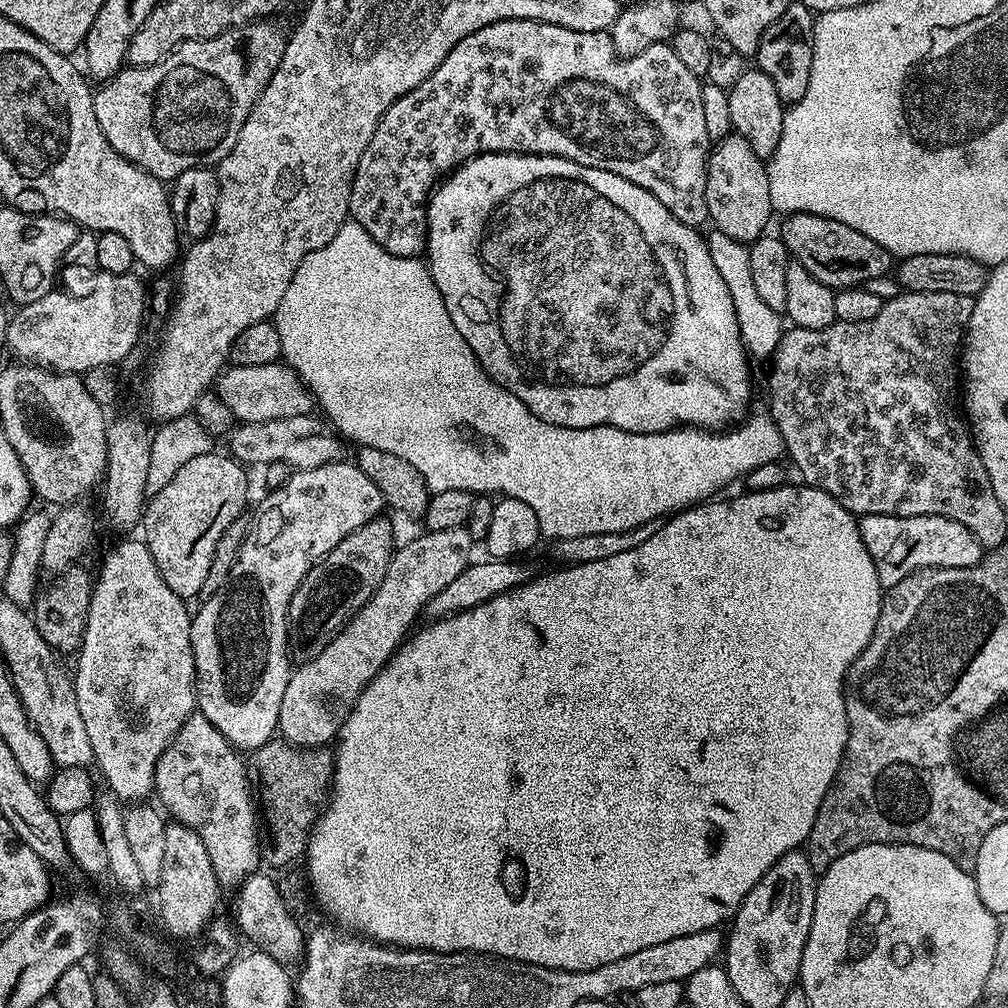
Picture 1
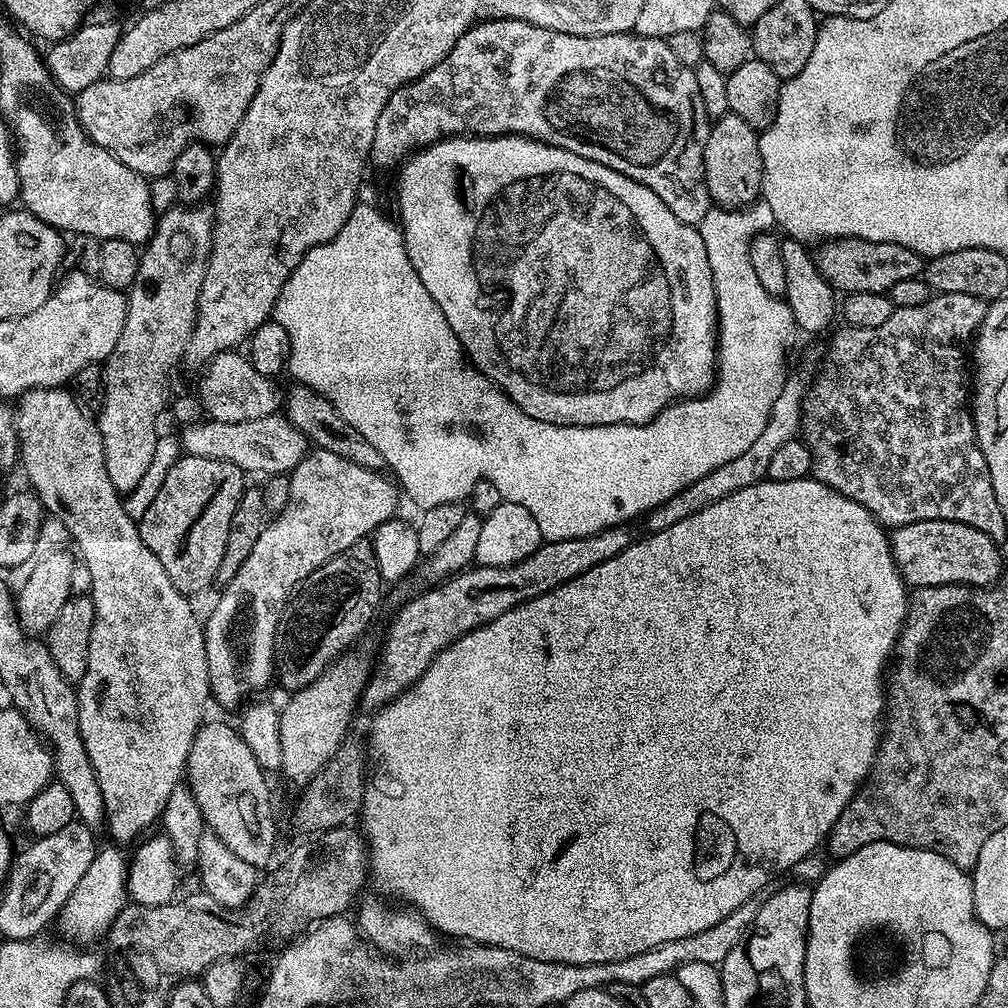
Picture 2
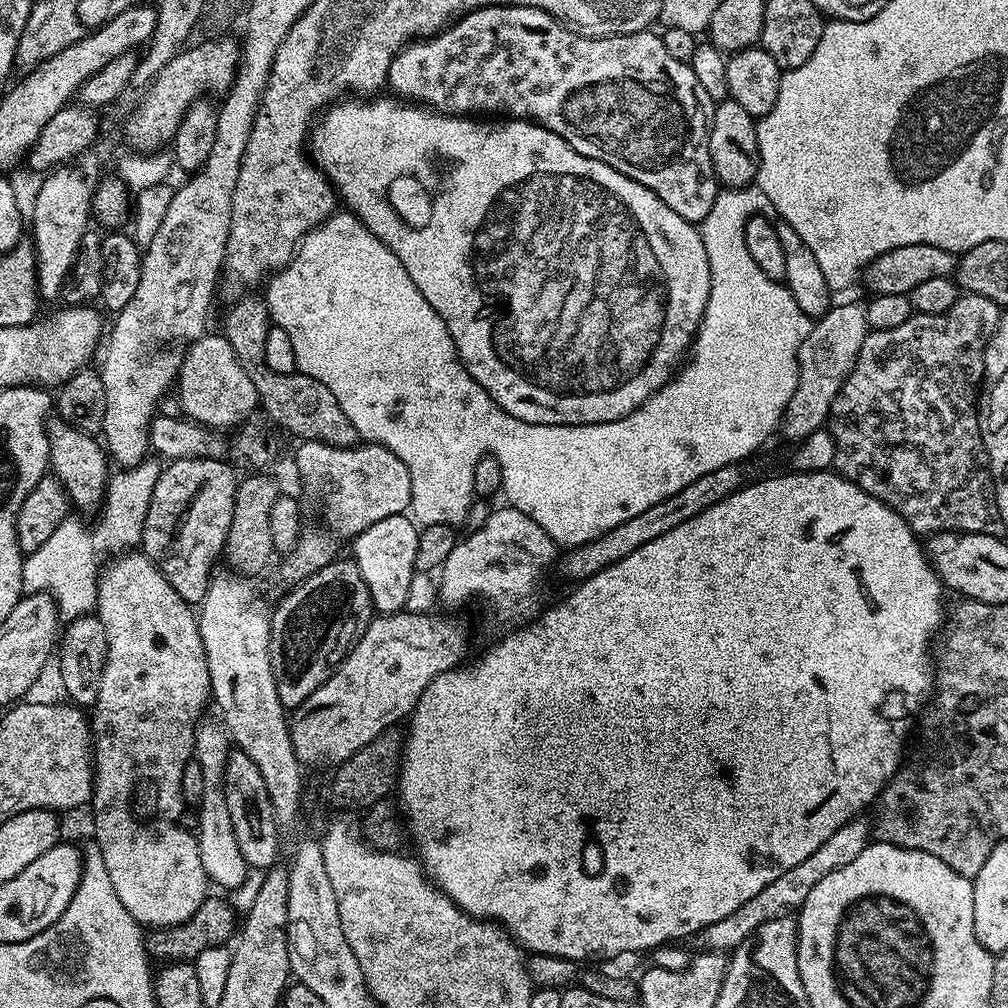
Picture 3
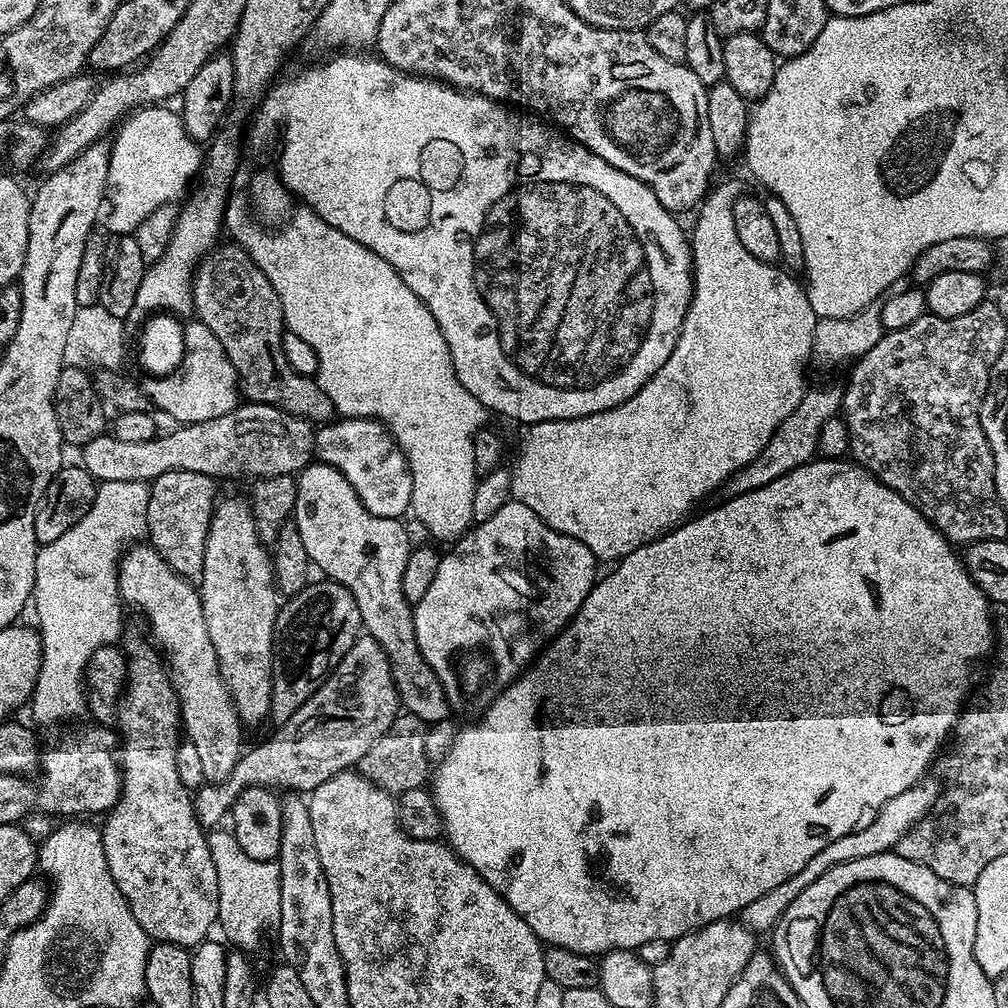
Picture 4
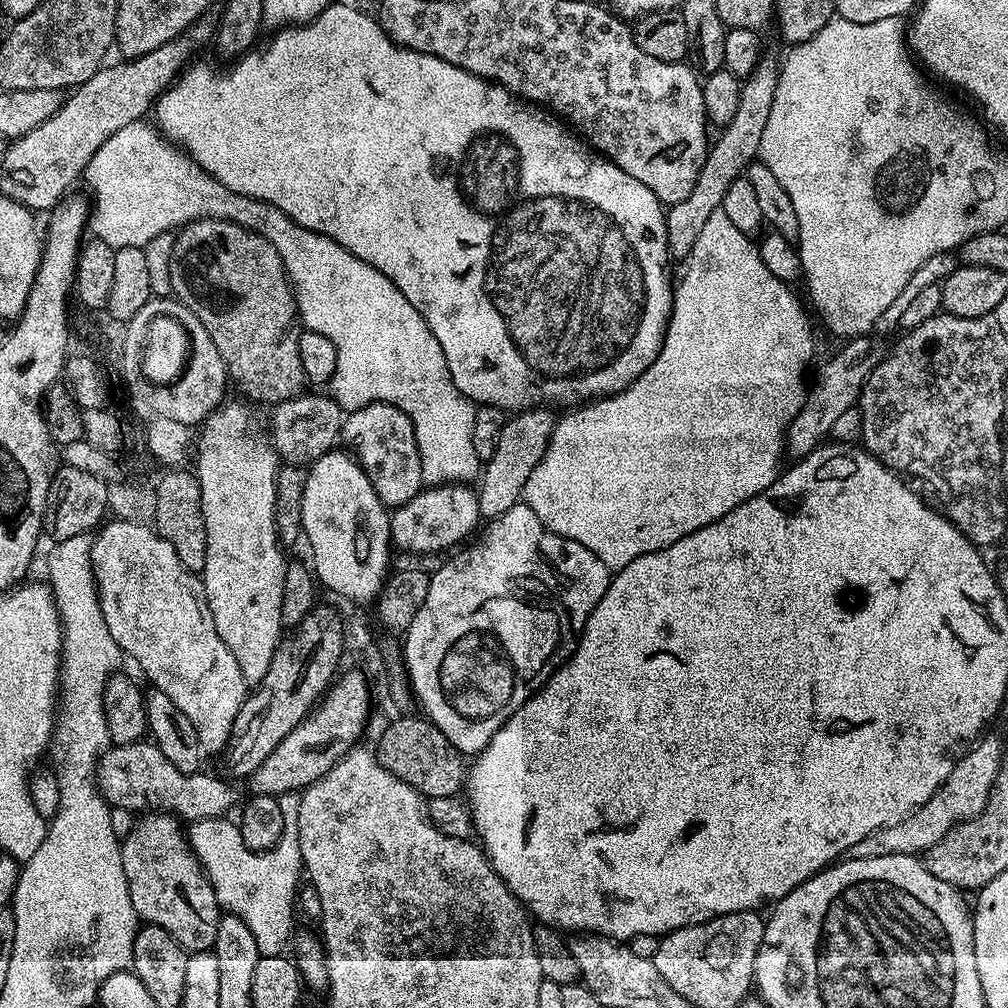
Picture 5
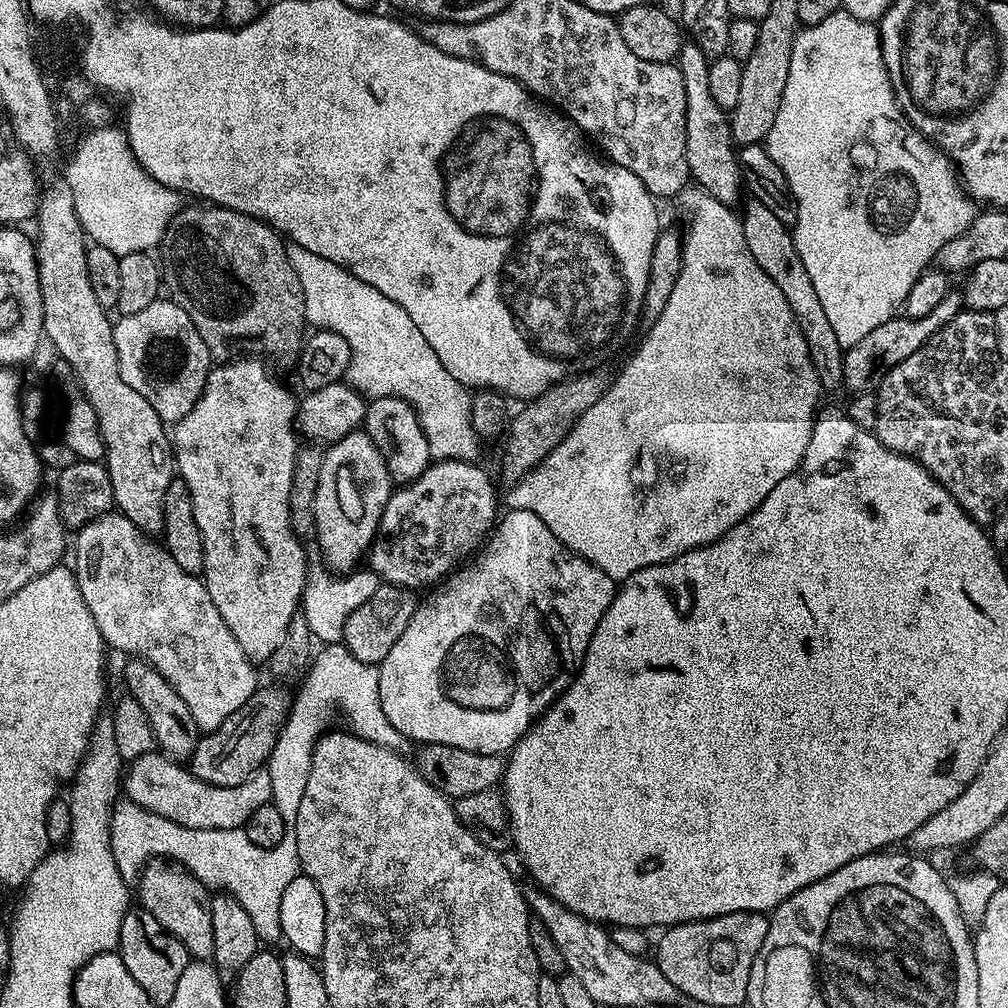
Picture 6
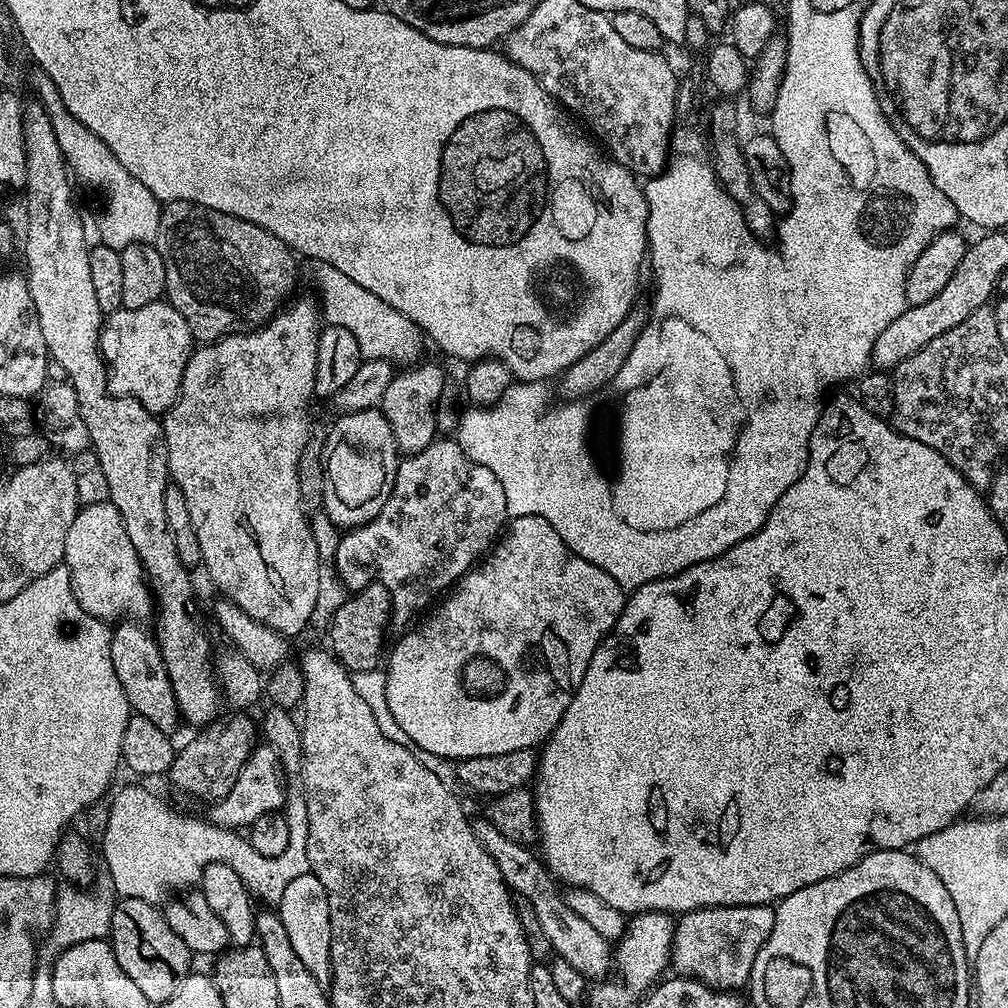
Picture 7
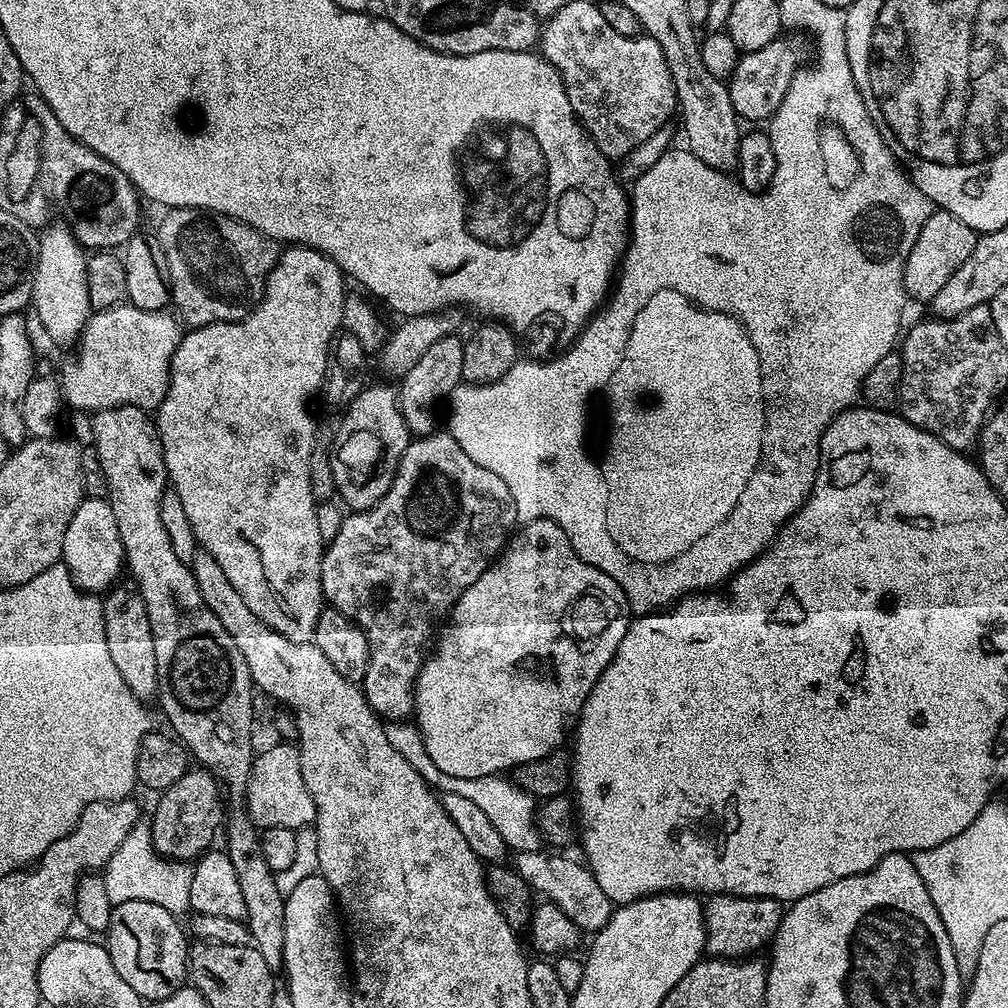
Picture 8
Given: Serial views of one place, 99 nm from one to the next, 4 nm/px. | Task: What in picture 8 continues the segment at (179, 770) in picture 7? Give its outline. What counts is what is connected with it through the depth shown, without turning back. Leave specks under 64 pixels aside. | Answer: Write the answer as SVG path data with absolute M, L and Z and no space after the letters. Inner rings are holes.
M192 766L174 782L174 786L159 793L157 800L160 801L156 804L156 813L150 819L152 845L169 860L195 861L211 845L208 843L215 838L219 828L221 831L226 820L226 800L220 781L207 768Z

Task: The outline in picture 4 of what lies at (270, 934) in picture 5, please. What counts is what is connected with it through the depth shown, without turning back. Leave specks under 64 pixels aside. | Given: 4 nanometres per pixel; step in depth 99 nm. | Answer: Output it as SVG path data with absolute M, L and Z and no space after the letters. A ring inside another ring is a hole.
M212 830L207 833L210 854L218 876L218 928L224 931L223 939L240 950L256 948L264 940L264 931L280 918L280 865L276 860L255 860L238 846L231 831Z

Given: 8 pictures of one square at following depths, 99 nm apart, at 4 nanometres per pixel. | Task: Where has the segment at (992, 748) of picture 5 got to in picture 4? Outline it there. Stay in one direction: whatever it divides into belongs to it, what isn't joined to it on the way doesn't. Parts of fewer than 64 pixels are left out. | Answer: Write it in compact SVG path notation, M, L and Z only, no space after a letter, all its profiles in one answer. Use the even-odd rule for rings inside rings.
M925 778L910 790L898 794L898 798L890 798L890 802L886 802L886 806L882 806L882 810L878 810L878 814L872 817L871 820L861 824L850 834L842 834L842 838L830 842L830 846L818 850L818 854L814 854L814 858L810 858L810 862L806 862L806 866L802 866L802 870L798 870L798 874L786 878L786 882L782 882L782 886L774 886L774 890L766 890L766 894L762 894L762 898L754 898L754 902L750 902L750 906L746 906L739 912L738 919L740 923L746 925L753 934L768 931L768 933L771 933L773 931L771 928L776 923L781 923L790 902L794 902L794 898L798 898L798 894L802 894L802 890L806 890L806 886L818 882L818 878L822 878L822 874L826 874L826 870L834 870L834 866L846 862L858 862L858 858L870 858L874 854L893 851L897 842L923 816L927 816L932 811L938 799L938 788L935 788L930 780Z

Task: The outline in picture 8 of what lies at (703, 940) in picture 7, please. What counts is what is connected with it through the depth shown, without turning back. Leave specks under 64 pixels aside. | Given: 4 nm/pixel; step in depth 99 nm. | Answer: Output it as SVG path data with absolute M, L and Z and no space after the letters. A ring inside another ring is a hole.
M713 896L703 901L704 929L707 955L722 960L739 960L751 957L760 947L773 939L786 911L778 900L757 896Z

